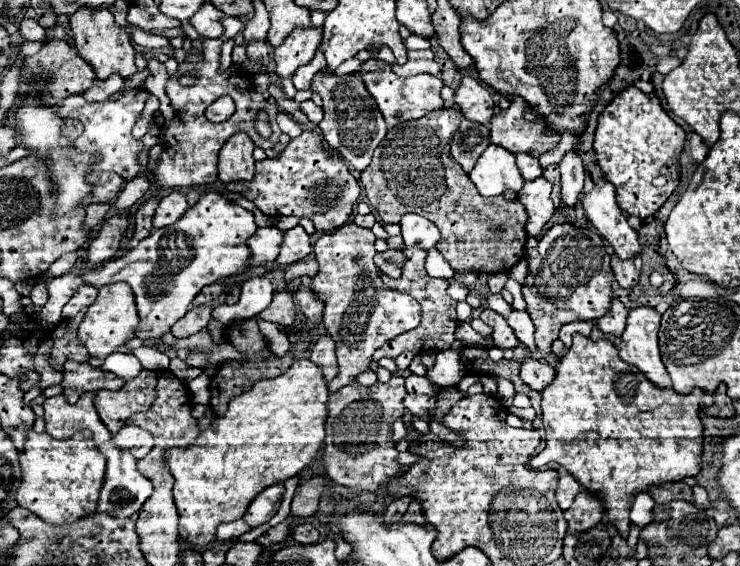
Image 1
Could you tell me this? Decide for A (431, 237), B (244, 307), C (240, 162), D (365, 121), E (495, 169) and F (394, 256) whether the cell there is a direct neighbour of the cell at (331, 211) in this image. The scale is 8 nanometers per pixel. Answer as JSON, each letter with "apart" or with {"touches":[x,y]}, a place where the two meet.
{"A":"apart","B":"apart","C":{"touches":[244,179]},"D":{"touches":[331,149]},"E":"apart","F":"apart"}

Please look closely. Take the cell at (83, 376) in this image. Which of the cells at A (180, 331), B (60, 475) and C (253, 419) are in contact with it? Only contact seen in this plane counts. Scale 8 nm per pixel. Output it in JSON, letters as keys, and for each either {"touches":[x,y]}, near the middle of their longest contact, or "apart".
{"A":"apart","B":"apart","C":"apart"}

